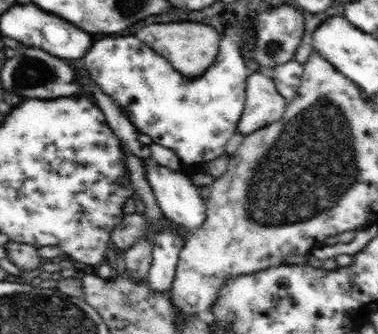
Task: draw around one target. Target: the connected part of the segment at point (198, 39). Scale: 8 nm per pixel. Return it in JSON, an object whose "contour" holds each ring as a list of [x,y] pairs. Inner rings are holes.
{"contour":[[[196,22],[152,24],[152,26],[144,26],[136,36],[138,36],[138,40],[142,40],[152,50],[170,61],[172,67],[180,74],[187,77],[204,74],[214,64],[221,43],[220,34],[212,26],[196,24]]]}

